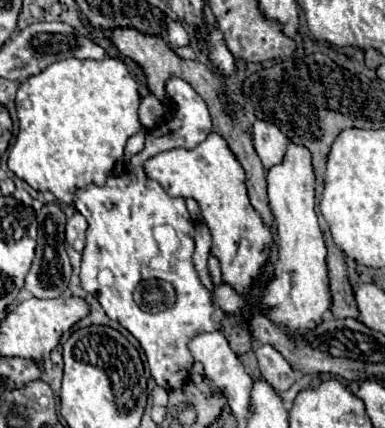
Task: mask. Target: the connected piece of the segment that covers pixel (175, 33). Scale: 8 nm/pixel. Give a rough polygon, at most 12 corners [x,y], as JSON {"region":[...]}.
{"region":[[170,22],[166,32],[170,46],[190,46],[190,36],[180,22]]}

